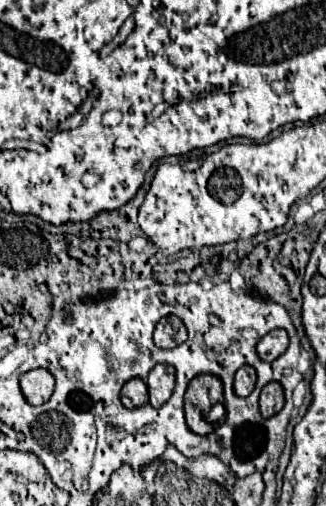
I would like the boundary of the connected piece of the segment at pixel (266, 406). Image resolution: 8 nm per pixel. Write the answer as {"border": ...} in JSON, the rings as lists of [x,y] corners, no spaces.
{"border":[[[269,382],[263,390],[261,390],[261,398],[259,398],[259,406],[261,406],[261,414],[263,418],[269,418],[273,414],[277,414],[285,404],[283,398],[283,386],[279,382]]]}

